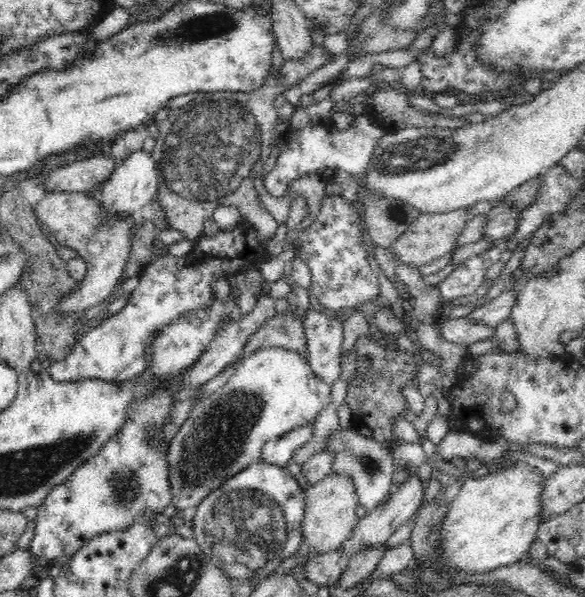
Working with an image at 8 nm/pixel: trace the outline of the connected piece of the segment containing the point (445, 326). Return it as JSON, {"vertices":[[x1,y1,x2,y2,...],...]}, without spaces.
{"vertices":[[464,317,449,319,448,322,440,324,440,333,442,333,442,339,466,345,476,344,480,340,490,340,496,334,494,327,477,324]]}

